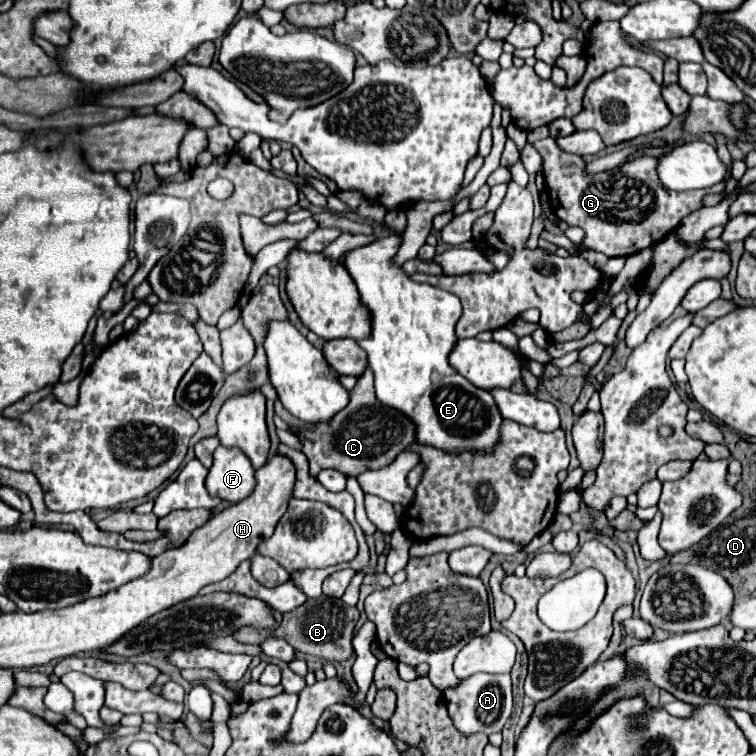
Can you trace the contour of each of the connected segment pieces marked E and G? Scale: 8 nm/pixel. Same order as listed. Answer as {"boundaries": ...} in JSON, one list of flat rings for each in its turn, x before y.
{"boundaries":[[[388,234,380,240,370,242,368,246,348,252,344,260,346,270,350,272,352,280,358,286,360,300,368,306,374,318,372,338,362,340,360,346,366,350,368,366,374,372,376,398,380,404,402,412,414,424,418,444,434,446,446,454,462,454,462,452,468,452,472,456,492,454,500,444,502,414,498,410,498,404,488,390,472,386,448,362,448,356,458,342,454,328,462,316,462,304,454,294,444,292,442,288,412,282,408,274,402,272,400,266,394,266,390,260,398,252,400,244,402,244,400,234]],[[544,138,532,144,538,154,544,160,544,184,548,188,548,194,552,196,552,210,556,216,568,226,580,226,586,232,584,246,604,252,606,256,630,256,642,248,646,248,646,238,648,236,666,236,672,230,678,228,680,220,690,212,702,206,702,196,708,192,720,192,724,190,724,182,714,184,708,190,686,190,686,192,670,192,666,190,658,176,656,176,656,160,652,156,640,156,630,162,624,162,616,166,614,170,608,172,598,172,598,174,584,174,584,158,572,156,566,152,560,152,556,148,556,142,552,138]]]}

